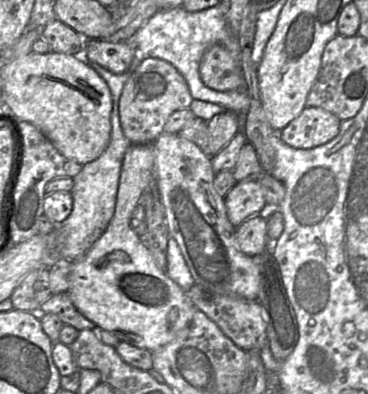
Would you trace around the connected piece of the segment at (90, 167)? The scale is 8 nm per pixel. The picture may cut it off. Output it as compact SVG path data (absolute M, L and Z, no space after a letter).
M84 51L75 55L77 58L79 56L81 57L79 60L83 60L83 62L90 65L107 83L112 95L113 106L110 116L111 136L109 144L96 160L83 165L81 171L73 177L73 187L71 190L73 198L72 211L63 222L59 223L54 228L54 237L56 237L56 247L59 258L65 258L71 261L81 259L102 236L112 220L117 201L122 161L126 150L131 145L121 128L119 99L123 87L132 72L126 71L121 74L114 74L97 63L88 60Z

